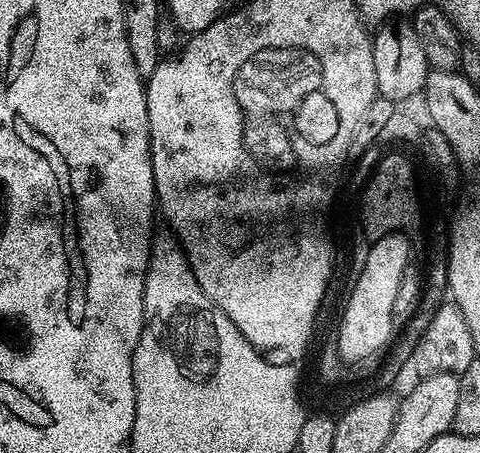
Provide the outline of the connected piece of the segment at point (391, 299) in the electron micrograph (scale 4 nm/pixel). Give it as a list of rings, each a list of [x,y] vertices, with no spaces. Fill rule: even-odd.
[[[397,235],[378,236],[378,241],[370,244],[363,269],[356,274],[357,282],[349,293],[349,302],[345,305],[345,314],[335,337],[336,347],[345,363],[365,361],[377,352],[380,354],[394,340],[393,304],[401,293],[401,280],[409,265],[409,241],[405,237],[393,236]]]

